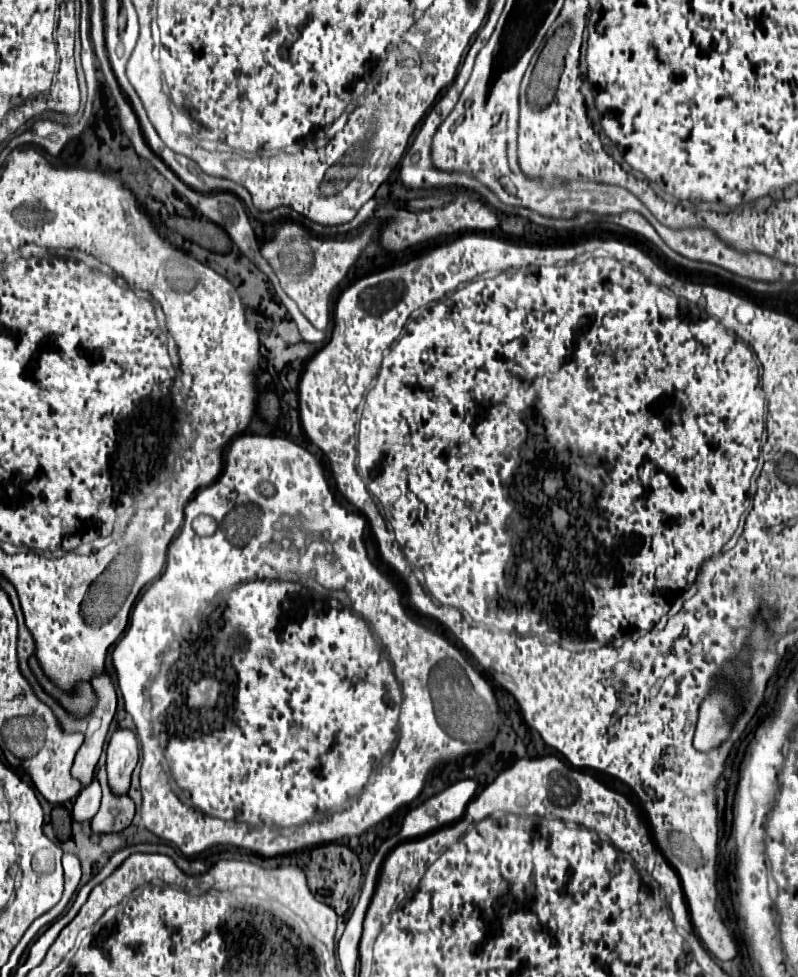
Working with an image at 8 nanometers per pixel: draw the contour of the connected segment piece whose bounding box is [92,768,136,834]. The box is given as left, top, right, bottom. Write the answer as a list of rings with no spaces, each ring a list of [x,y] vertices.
[[[100,768],[98,780],[102,784],[102,806],[100,806],[98,814],[92,818],[92,830],[100,832],[100,834],[120,832],[126,826],[130,826],[130,822],[134,818],[134,810],[136,810],[134,800],[128,794],[116,796],[110,790],[104,768]]]

